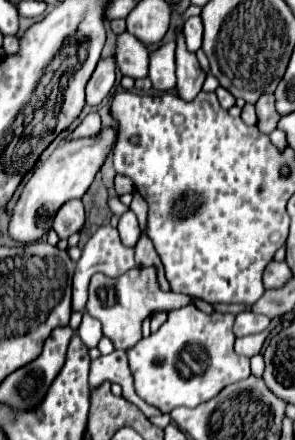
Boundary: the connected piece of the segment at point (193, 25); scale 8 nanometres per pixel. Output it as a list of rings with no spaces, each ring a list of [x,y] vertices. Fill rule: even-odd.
[[[192,16],[186,20],[184,40],[186,40],[186,46],[190,52],[200,50],[200,46],[202,46],[202,20],[200,20],[200,16]]]

